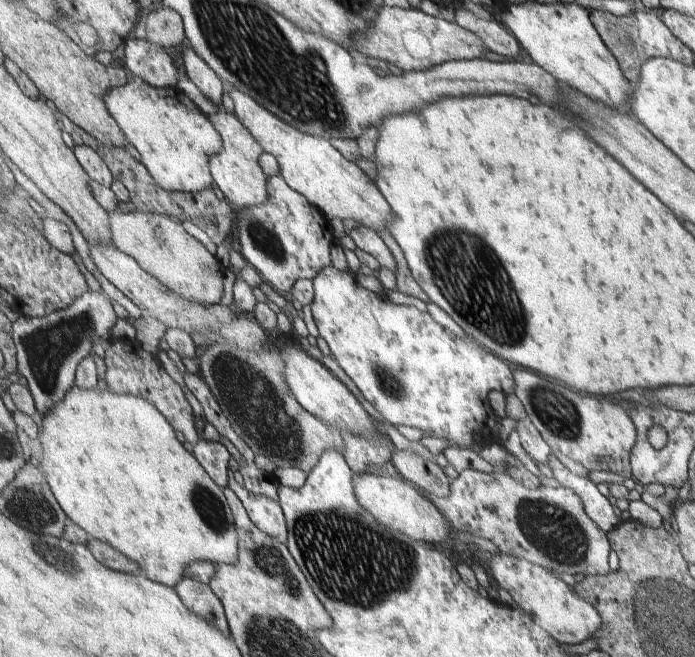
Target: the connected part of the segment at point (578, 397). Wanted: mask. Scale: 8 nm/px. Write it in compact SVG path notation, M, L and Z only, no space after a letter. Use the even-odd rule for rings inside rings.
M517 366L513 370L516 382L515 395L524 405L527 416L535 428L543 435L555 452L583 465L587 470L615 472L624 478L633 478L632 452L637 444L636 423L632 415L623 410L623 406L612 401L612 398L599 397L595 394L582 393L563 382L541 375L535 371Z

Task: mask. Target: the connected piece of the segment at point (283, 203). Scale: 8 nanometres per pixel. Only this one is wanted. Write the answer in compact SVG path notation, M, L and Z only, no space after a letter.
M280 174L268 178L268 202L263 205L234 208L236 238L241 245L241 255L259 273L263 281L279 295L290 292L301 280L314 280L322 269L332 266L331 252L337 238L329 219L303 194L296 192Z

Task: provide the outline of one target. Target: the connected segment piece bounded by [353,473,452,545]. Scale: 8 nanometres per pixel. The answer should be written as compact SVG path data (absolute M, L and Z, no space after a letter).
M365 473L364 475L354 474L353 483L355 483L355 490L357 490L357 500L381 524L399 530L415 540L429 542L432 545L441 544L451 539L449 528L452 526L441 514L441 510L423 494L421 489L409 481L393 478L393 476Z

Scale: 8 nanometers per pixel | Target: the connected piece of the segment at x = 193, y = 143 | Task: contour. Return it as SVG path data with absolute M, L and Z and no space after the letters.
M133 75L125 85L114 87L104 97L105 105L113 119L120 124L124 134L128 136L128 142L132 144L140 155L140 161L149 172L149 175L165 191L189 191L199 193L213 186L214 179L210 162L213 156L224 149L224 140L219 131L213 126L196 103L193 103L184 91L179 88L155 87L141 78Z

